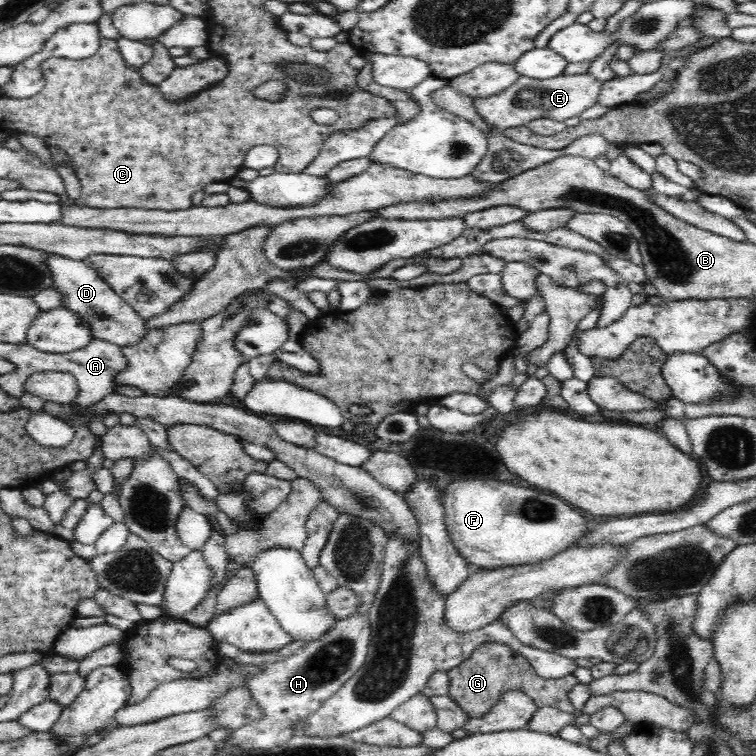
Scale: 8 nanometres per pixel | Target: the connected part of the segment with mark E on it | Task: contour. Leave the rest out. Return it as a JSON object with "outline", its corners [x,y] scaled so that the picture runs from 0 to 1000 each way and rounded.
{"outline":[[[783,98],[741,99],[733,103],[705,104],[688,101],[675,116],[664,119],[661,124],[646,130],[627,130],[627,142],[632,149],[646,160],[646,165],[656,168],[661,175],[680,167],[698,165],[710,157],[725,156],[738,161],[761,159],[767,151],[786,138],[791,138],[791,124],[796,116],[796,107]]]}

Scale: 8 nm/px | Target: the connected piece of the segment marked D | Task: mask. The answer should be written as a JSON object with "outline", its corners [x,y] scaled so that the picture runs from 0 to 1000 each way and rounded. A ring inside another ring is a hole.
{"outline":[[[61,336],[61,351],[67,360],[70,381],[81,386],[86,396],[83,405],[103,415],[108,427],[122,435],[122,446],[157,459],[179,456],[196,442],[193,426],[183,414],[151,386],[151,382],[127,360],[118,354],[108,344],[85,341],[77,336]]]}

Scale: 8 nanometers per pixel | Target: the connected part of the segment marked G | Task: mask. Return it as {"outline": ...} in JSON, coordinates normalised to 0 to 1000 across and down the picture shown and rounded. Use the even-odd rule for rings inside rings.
{"outline":[[[638,851],[630,856],[622,872],[618,872],[610,881],[593,888],[593,896],[595,896],[594,921],[623,950],[634,950],[646,944],[653,937],[653,931],[669,915],[677,915],[677,913],[697,918],[713,937],[733,934],[743,942],[758,943],[761,940],[751,923],[751,917],[762,905],[766,905],[762,893],[754,892],[745,897],[733,898],[717,897],[708,889],[708,885],[698,877],[693,866],[685,864],[669,851]]]}

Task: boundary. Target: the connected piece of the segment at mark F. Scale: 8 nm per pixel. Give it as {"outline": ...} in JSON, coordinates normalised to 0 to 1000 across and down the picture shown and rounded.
{"outline":[[[659,635],[598,638],[585,653],[585,665],[597,716],[622,753],[717,743],[761,720],[783,698],[767,675],[743,660]]]}

